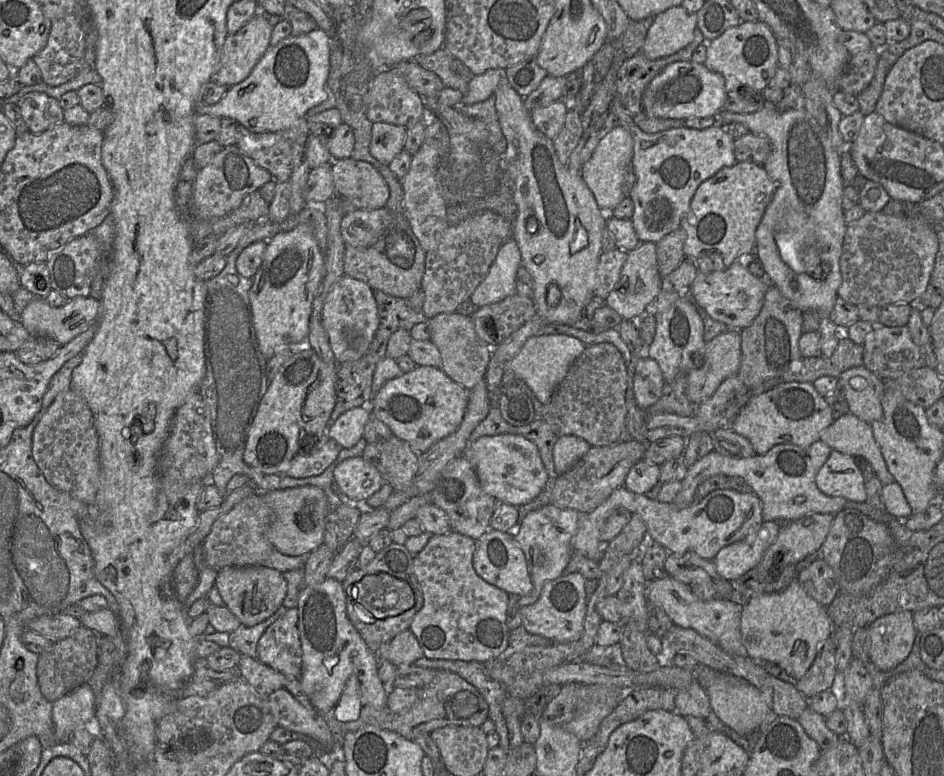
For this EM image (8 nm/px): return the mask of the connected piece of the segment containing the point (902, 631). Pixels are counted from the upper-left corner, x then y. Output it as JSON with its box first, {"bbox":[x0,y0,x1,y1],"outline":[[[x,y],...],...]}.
{"bbox":[866,611,919,671],"outline":[[[899,611],[882,616],[866,628],[869,658],[880,671],[892,670],[902,663],[912,649],[916,634],[919,634],[914,627],[913,613],[908,611]]]}

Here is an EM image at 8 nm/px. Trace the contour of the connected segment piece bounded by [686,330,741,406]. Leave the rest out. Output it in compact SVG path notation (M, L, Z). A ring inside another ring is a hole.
M727 330L707 342L702 366L686 374L686 395L695 406L710 398L725 379L737 374L740 331Z

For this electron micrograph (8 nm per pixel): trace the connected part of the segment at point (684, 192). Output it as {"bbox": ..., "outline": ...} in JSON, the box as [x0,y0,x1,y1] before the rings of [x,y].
{"bbox":[609,98,737,243],"outline":[[[619,98],[618,101],[617,99],[610,100],[609,109],[617,115],[619,126],[625,128],[633,138],[631,167],[635,173],[636,181],[628,192],[628,197],[634,204],[634,211],[630,220],[640,242],[656,243],[680,227],[681,219],[688,211],[692,197],[699,185],[721,168],[737,162],[734,155],[735,139],[725,127],[719,124],[706,129],[693,129],[683,126],[649,134],[642,131],[633,122]]]}

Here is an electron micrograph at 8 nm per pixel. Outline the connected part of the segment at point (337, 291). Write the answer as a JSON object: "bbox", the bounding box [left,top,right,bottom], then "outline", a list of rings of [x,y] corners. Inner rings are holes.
{"bbox":[321,275,379,364],"outline":[[[343,275],[334,283],[324,300],[321,322],[328,336],[330,349],[339,364],[359,359],[374,338],[379,316],[372,291],[363,281]]]}

